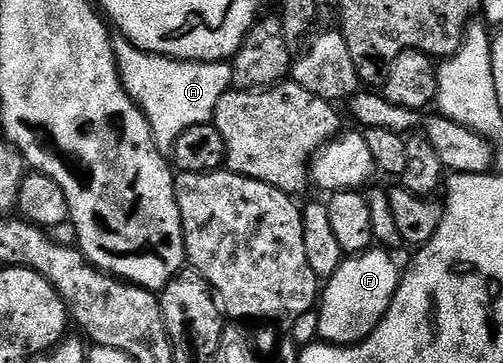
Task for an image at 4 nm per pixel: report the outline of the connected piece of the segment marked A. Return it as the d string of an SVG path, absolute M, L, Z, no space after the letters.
M123 37L113 39L113 52L125 92L147 117L157 150L166 157L172 156L179 137L191 129L191 125L212 123L215 105L219 105L220 98L233 87L233 64L229 61L192 63L186 59L152 55Z

